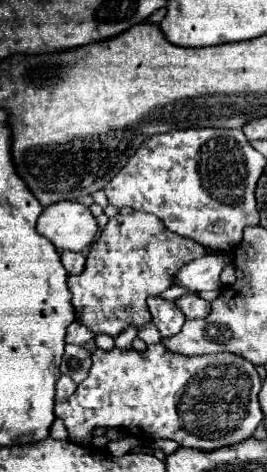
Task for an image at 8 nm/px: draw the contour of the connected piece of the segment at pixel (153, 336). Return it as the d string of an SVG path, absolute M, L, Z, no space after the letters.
M153 323L143 325L143 327L139 329L139 335L137 335L137 337L139 337L139 339L143 339L147 345L151 345L151 343L159 343L159 339L161 339L159 329L157 329Z

